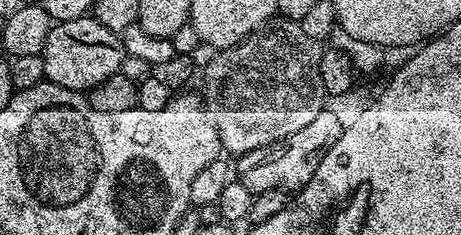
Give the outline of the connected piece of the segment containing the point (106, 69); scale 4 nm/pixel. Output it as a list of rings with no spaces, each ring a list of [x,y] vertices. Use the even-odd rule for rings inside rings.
[[[94,17],[55,23],[43,46],[46,82],[56,83],[70,91],[90,92],[92,87],[105,81],[105,77],[119,74],[124,54],[120,36],[105,29],[105,25],[98,23]]]

